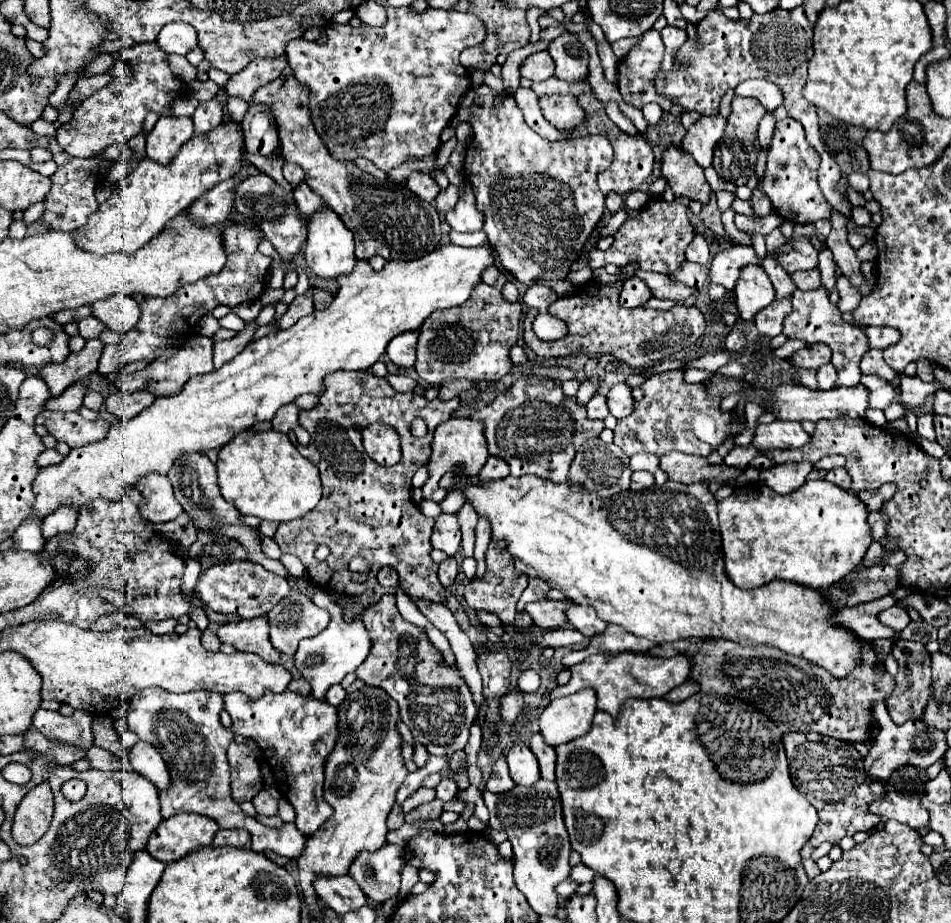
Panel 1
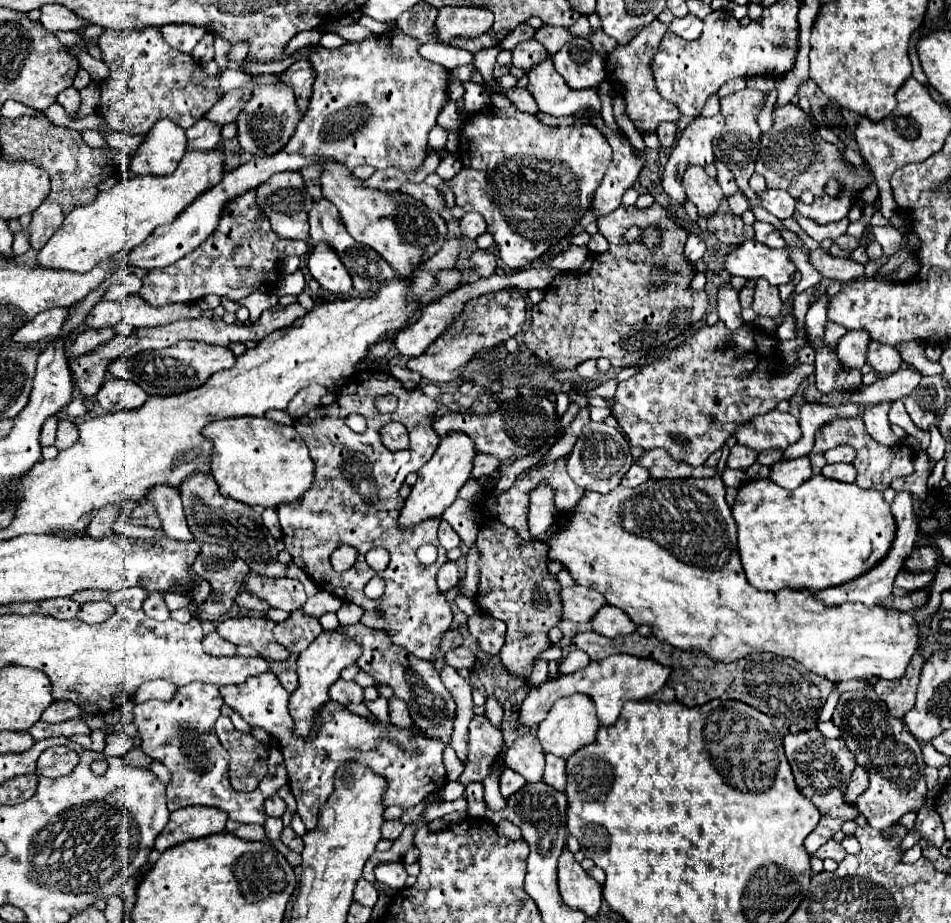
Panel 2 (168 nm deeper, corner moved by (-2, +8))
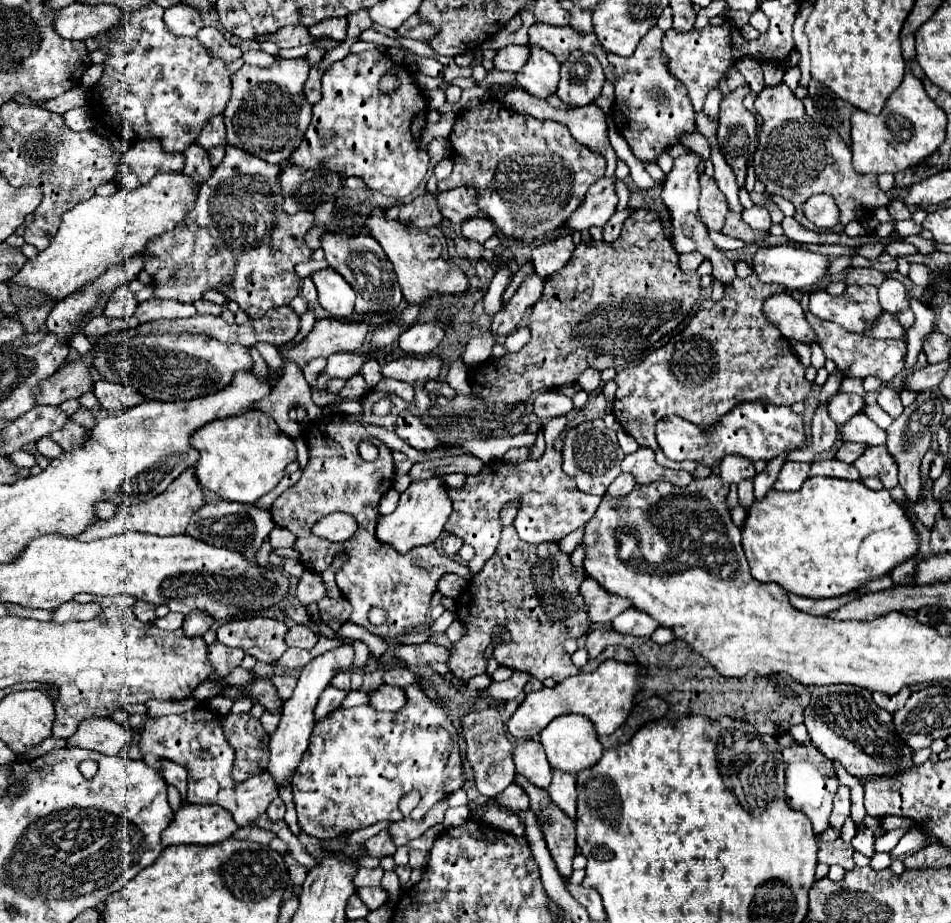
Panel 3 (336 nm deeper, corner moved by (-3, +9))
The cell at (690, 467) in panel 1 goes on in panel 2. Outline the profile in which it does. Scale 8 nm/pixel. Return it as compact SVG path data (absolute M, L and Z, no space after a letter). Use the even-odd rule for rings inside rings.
M648 449L638 459L638 465L646 467L652 479L686 479L692 477L694 467L686 463L674 461L666 451L662 449Z

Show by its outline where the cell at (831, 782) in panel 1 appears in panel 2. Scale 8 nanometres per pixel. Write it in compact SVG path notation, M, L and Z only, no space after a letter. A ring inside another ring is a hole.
M818 729L790 733L784 737L784 751L788 757L788 763L794 773L796 787L806 795L814 807L820 811L820 823L816 829L804 839L806 851L812 855L818 847L822 847L826 841L832 839L832 835L850 819L858 815L858 809L854 805L848 805L844 801L844 791L850 781L850 775L856 767L854 753L846 749L846 743L842 739L828 739Z

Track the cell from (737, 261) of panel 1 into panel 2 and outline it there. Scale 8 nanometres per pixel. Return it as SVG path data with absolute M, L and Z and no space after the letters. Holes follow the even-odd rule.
M744 241L736 247L730 255L726 255L724 267L730 275L740 275L746 279L766 279L770 285L794 285L796 265L790 259L790 251L784 249L772 249L768 245L762 245L758 241Z

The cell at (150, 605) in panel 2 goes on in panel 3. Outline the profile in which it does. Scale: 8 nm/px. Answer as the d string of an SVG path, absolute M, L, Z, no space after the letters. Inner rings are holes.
M139 600L137 604L135 604L135 616L141 620L141 622L155 622L155 604L151 604L151 602L143 602L143 600Z

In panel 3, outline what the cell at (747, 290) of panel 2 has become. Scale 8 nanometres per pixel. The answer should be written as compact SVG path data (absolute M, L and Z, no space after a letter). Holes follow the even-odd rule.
M755 274L747 278L735 278L731 286L727 288L721 302L705 300L701 302L697 314L693 320L675 334L665 346L651 352L641 364L621 370L615 376L617 382L617 396L613 402L613 416L623 426L625 432L629 432L639 446L655 450L657 462L663 468L673 470L689 470L695 472L699 462L686 460L673 462L667 460L667 456L661 452L657 440L655 440L655 424L659 418L665 418L669 414L679 414L681 418L693 422L701 430L711 430L717 426L721 416L731 412L735 406L743 402L763 402L763 404L775 404L775 406L791 406L793 402L803 402L811 390L811 382L805 378L805 366L799 362L799 358L793 354L793 348L787 338L781 336L781 332L767 322L763 316L763 302L767 296L775 292L785 292L781 286L767 286L755 278Z

